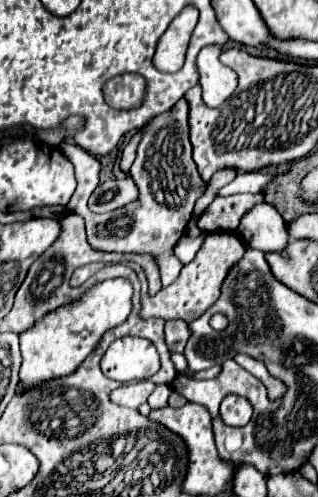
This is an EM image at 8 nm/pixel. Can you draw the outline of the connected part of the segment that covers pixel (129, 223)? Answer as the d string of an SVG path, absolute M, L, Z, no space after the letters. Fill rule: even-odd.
M180 99L170 111L158 115L144 127L142 139L138 145L136 159L132 163L130 173L134 177L140 177L140 199L114 209L112 213L92 213L86 207L90 195L99 185L101 164L96 161L88 151L82 151L74 143L72 135L84 127L84 119L68 119L64 127L58 127L56 131L32 131L32 127L20 127L26 135L48 143L52 147L58 147L64 151L64 155L72 161L74 166L77 188L68 203L68 213L76 213L86 221L86 235L90 247L104 253L146 253L152 255L158 269L162 285L170 285L172 279L178 277L182 263L174 255L174 247L178 239L182 237L182 231L192 215L192 209L198 201L198 197L206 191L207 183L196 171L196 163L192 161L192 145L188 141L188 105L184 99Z

